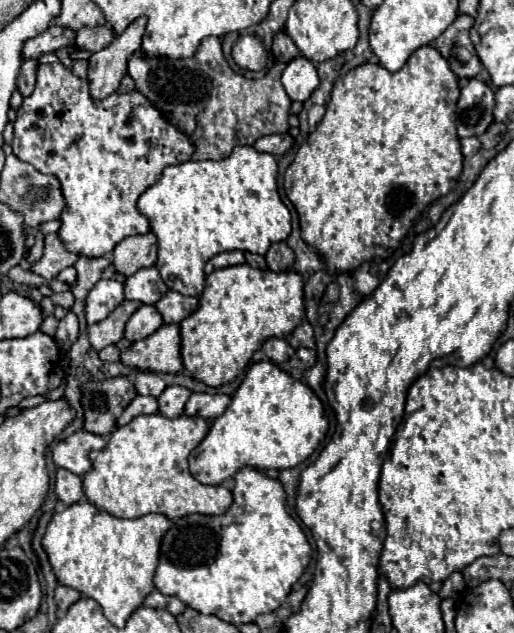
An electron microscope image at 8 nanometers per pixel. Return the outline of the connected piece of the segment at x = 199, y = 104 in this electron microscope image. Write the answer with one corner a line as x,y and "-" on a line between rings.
208,36
200,44
198,52
192,58
186,58
186,62
142,56
138,50
128,60
128,74
134,78
136,90
140,90
158,108
162,108
164,100
164,114
172,124
190,136
194,132
196,152
192,160
224,160
230,156
234,146
252,146
262,136
288,132
292,100
280,82
284,66
284,62
274,64
260,80
246,78
230,68
222,54
222,40
218,36

